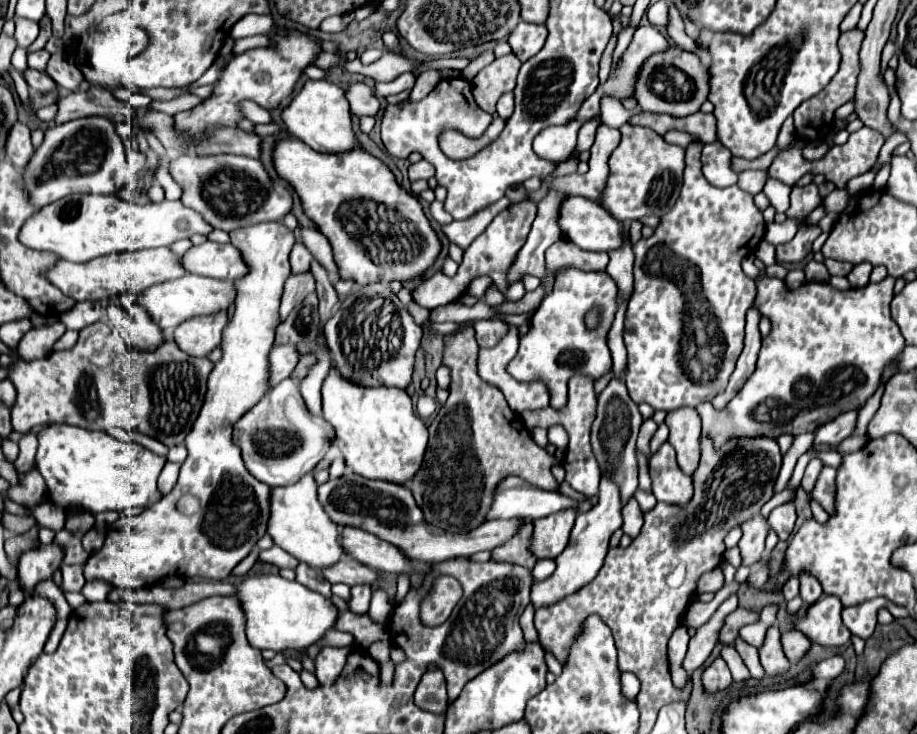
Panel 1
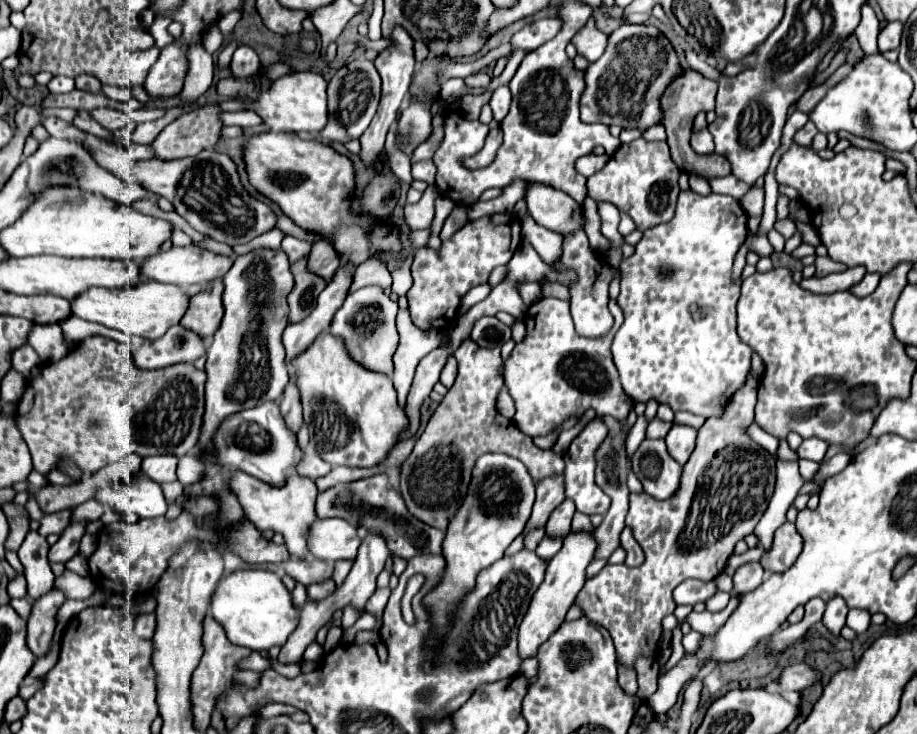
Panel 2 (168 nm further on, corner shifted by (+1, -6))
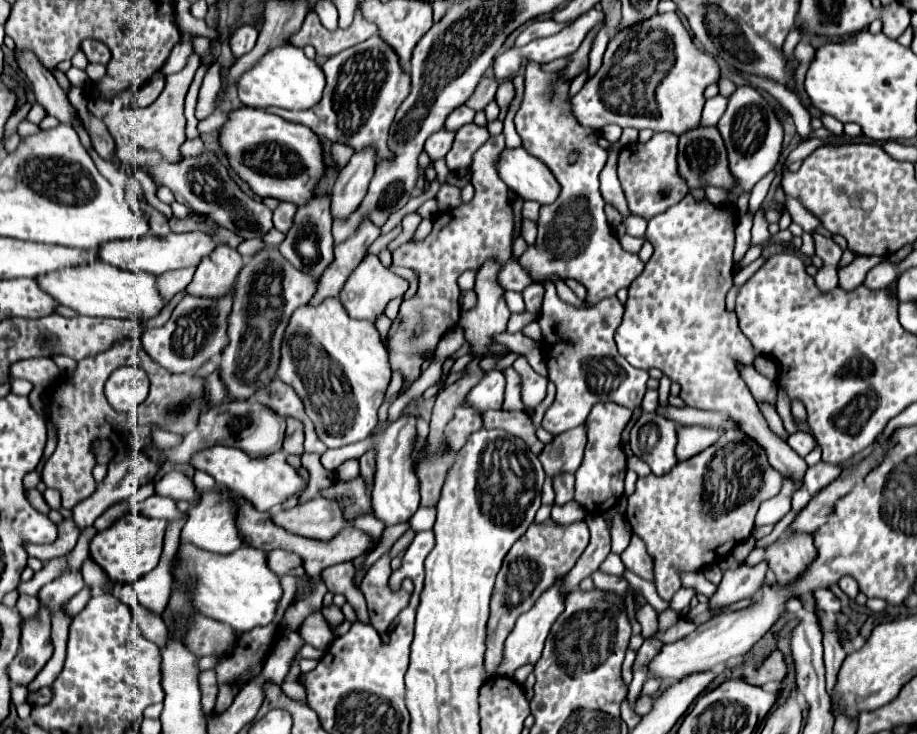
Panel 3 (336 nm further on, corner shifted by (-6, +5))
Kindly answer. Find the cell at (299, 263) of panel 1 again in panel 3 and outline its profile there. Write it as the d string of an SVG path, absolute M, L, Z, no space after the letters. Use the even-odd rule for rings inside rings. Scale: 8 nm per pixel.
M280 201L280 205L274 209L274 227L282 233L288 233L288 229L292 227L294 213L296 213L296 205L288 201Z

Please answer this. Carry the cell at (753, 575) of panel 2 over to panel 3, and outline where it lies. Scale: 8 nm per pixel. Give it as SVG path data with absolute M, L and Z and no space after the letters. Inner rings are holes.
M762 561L754 567L738 565L734 571L724 571L722 583L718 585L716 593L708 601L710 611L728 609L736 601L750 599L762 587L768 570L768 563Z

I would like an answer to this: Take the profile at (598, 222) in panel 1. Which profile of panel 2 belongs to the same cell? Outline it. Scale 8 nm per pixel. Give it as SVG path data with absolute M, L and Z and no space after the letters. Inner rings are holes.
M529 184L527 210L537 224L567 236L585 228L585 210L569 194L545 184Z

